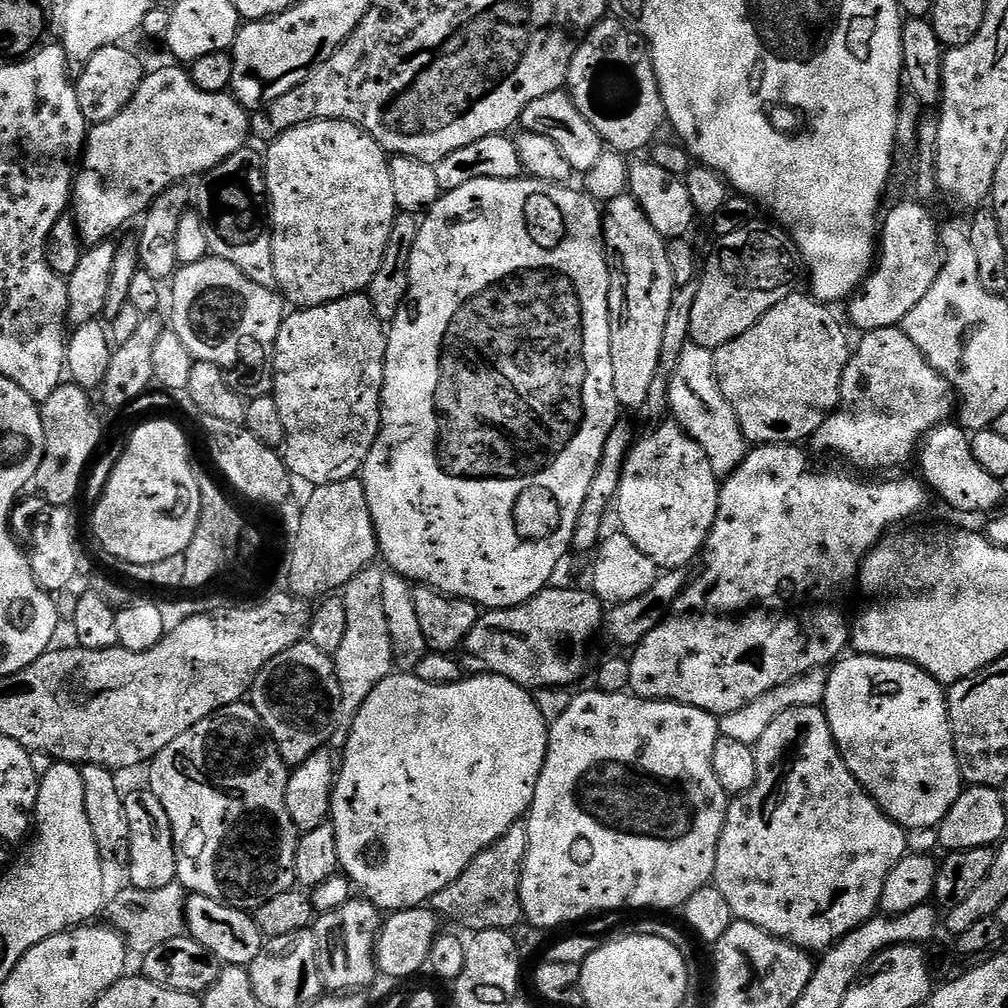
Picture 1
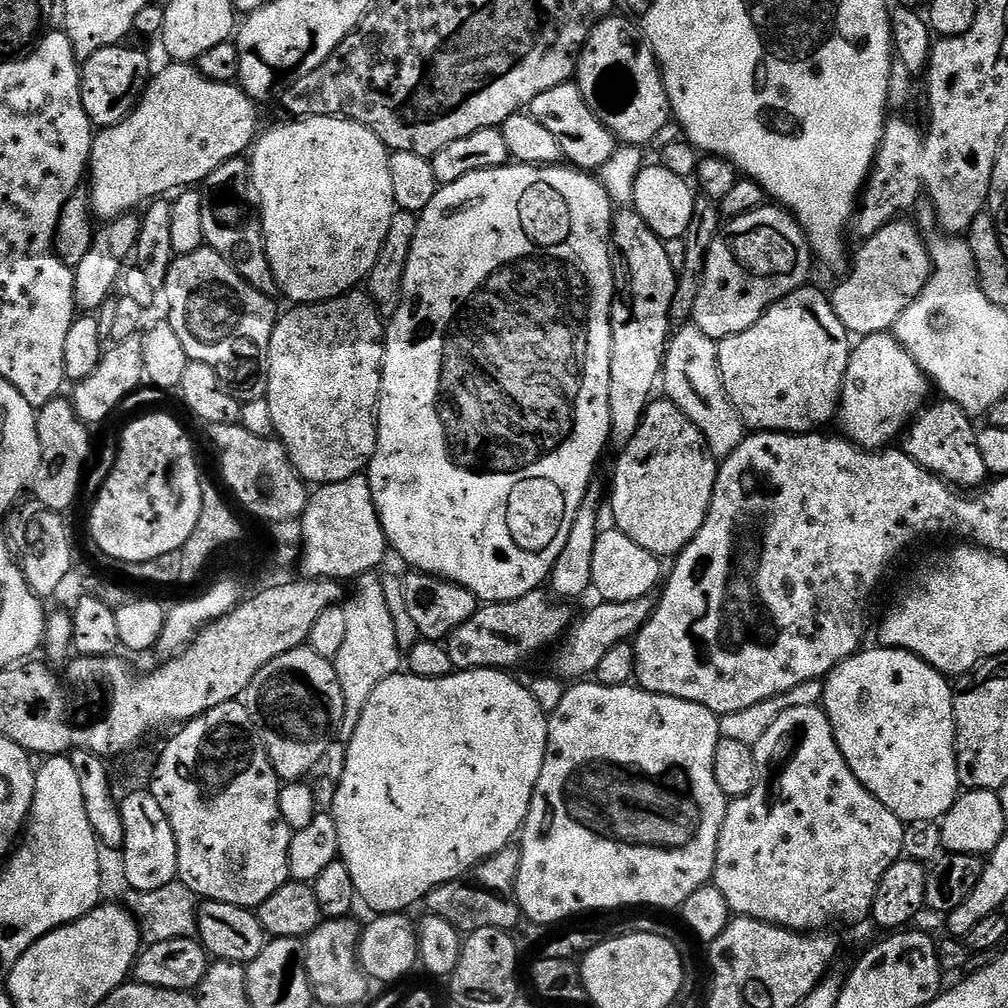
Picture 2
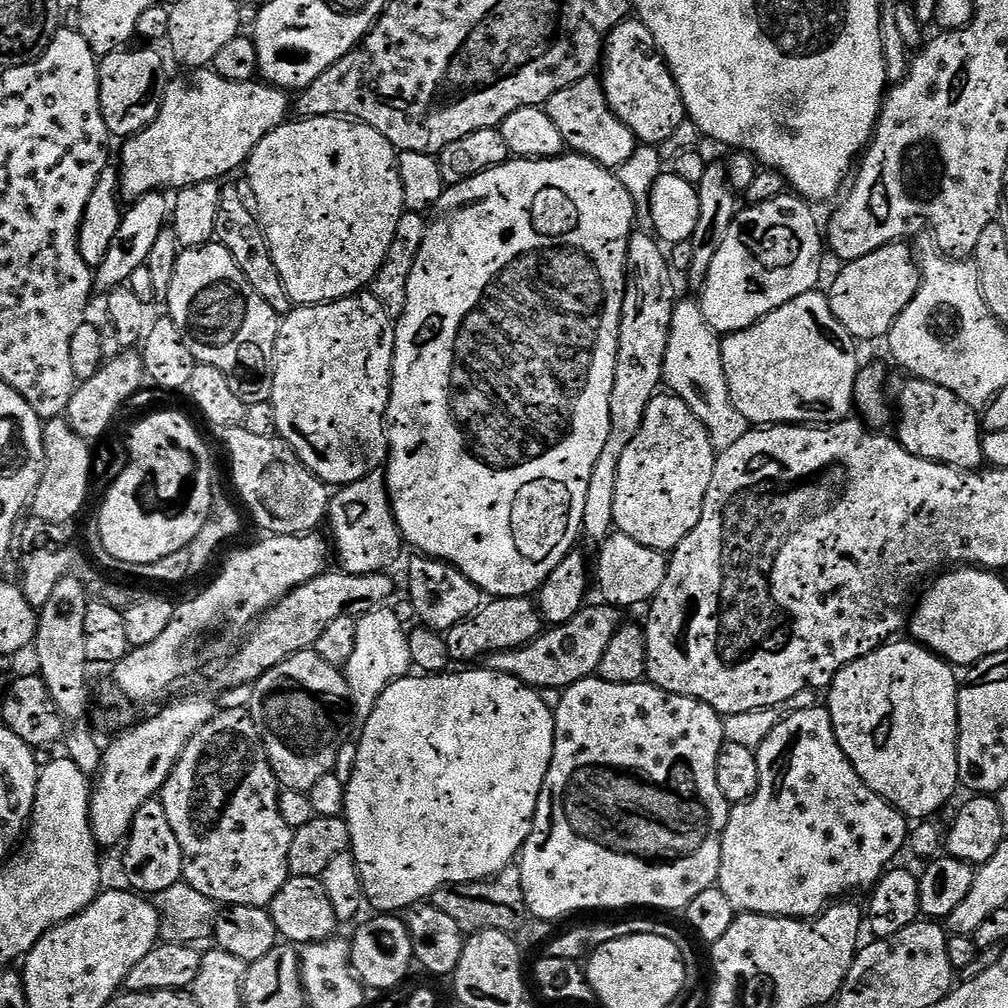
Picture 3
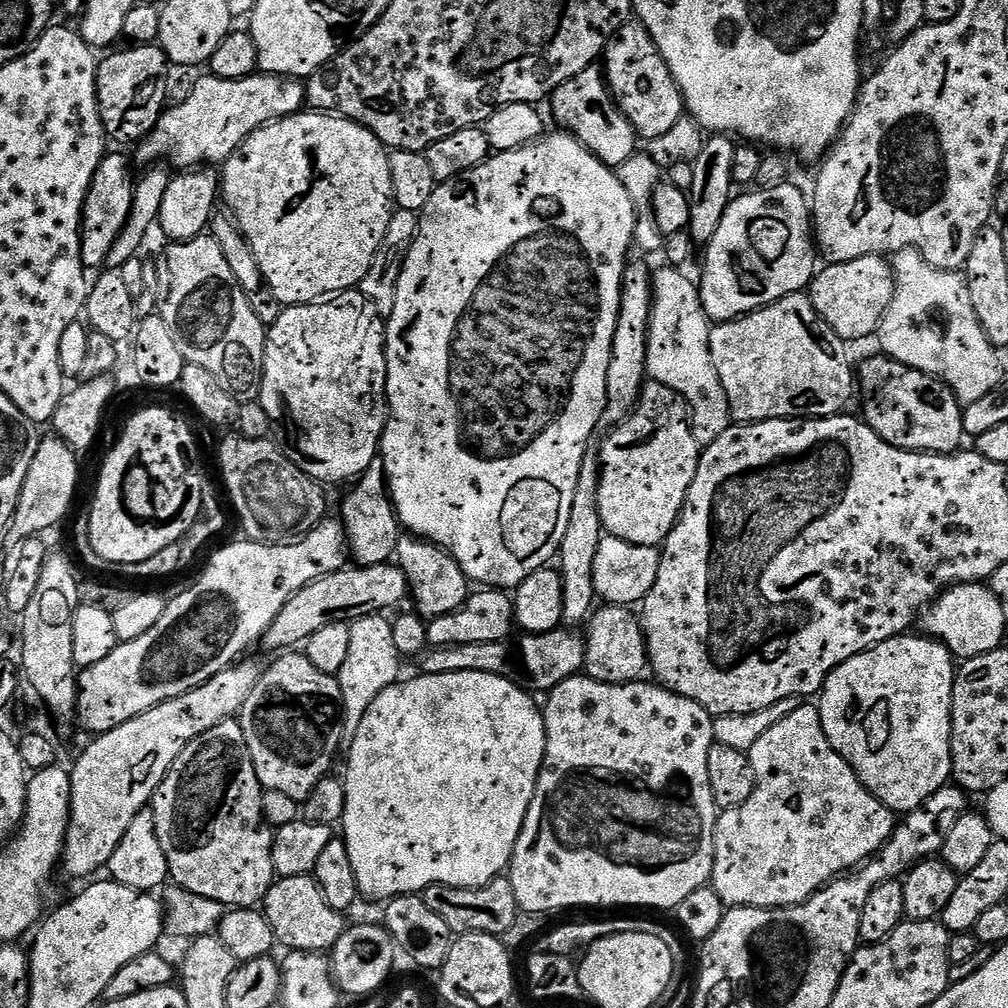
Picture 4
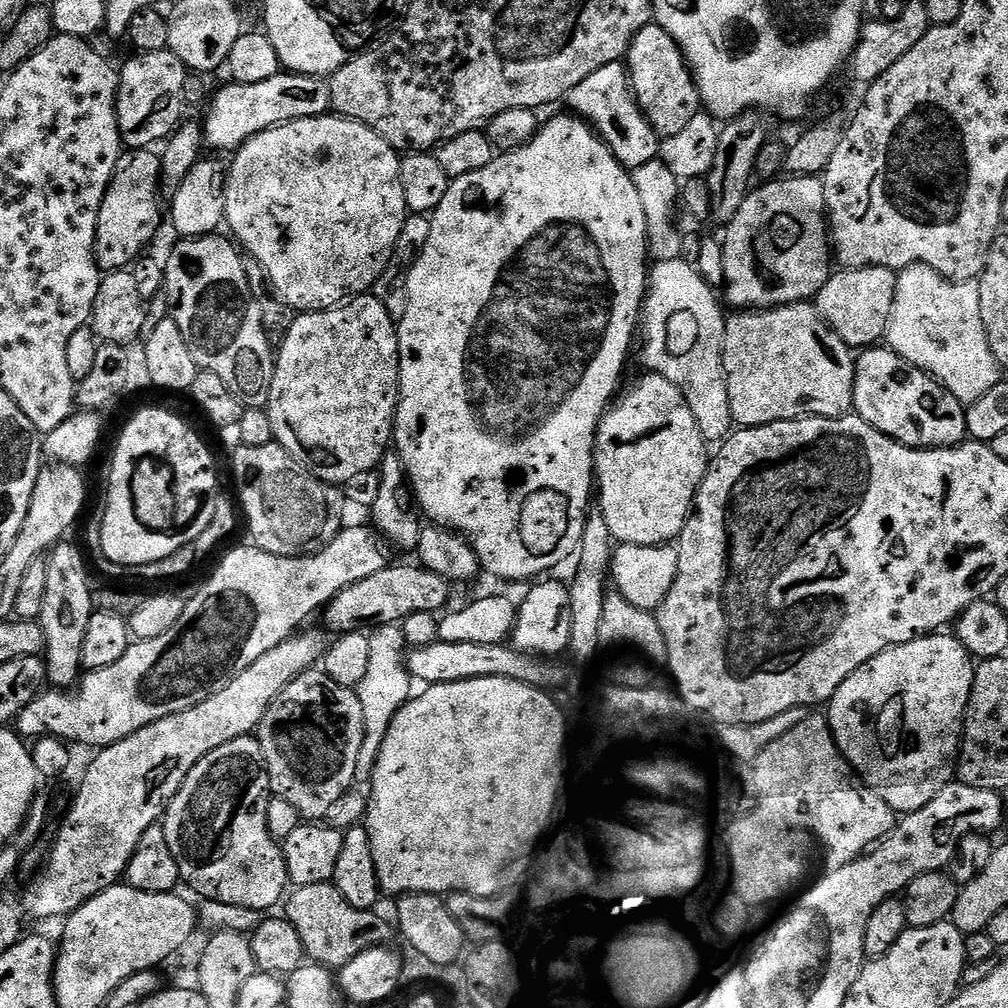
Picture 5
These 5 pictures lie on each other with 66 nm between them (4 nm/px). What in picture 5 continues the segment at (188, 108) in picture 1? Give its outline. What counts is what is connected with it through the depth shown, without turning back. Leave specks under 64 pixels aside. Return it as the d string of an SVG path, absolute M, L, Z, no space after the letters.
M281 70L274 78L265 78L262 82L228 82L225 88L217 90L208 108L208 117L202 120L203 143L207 147L209 144L212 148L235 150L267 128L307 116L322 116L329 108L328 85L319 76Z

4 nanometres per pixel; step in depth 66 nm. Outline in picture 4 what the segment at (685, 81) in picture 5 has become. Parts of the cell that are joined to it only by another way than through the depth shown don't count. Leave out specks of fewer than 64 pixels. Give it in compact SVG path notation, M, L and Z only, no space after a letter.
M629 22L619 28L602 53L602 71L608 81L608 88L612 91L612 97L616 99L616 105L620 107L622 114L626 114L641 141L649 142L669 133L674 124L686 116L684 95L680 93L680 88L670 74L658 46L652 41L652 35L645 30L643 24Z

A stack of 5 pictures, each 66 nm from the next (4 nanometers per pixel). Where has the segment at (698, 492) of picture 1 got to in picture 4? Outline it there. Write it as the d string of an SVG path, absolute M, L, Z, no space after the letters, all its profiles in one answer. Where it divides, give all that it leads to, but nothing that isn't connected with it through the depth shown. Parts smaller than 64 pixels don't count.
M648 382L641 387L640 399L636 401L635 408L613 428L616 429L605 438L604 449L598 459L602 469L598 507L603 531L638 546L654 548L663 545L664 539L672 533L672 528L680 519L700 465L702 444L696 441L698 436L690 423L689 409L674 390Z

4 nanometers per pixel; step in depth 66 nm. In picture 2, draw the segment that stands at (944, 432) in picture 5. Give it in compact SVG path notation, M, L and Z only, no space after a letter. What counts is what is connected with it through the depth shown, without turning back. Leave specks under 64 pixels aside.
M941 399L939 403L929 403L919 413L918 418L911 421L903 437L903 451L907 452L911 460L918 462L918 466L940 477L945 484L950 484L957 490L979 489L989 479L990 474L976 445L977 429L972 428L973 421L957 404L946 399Z

